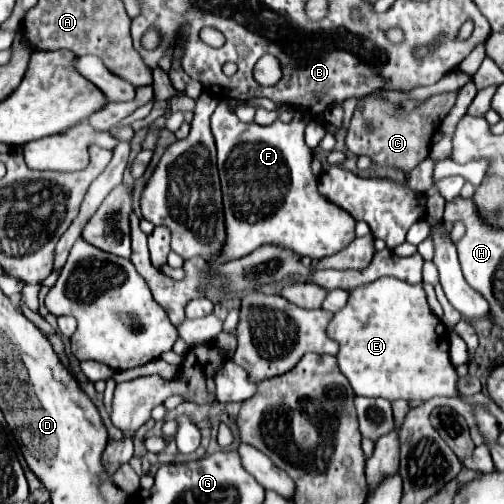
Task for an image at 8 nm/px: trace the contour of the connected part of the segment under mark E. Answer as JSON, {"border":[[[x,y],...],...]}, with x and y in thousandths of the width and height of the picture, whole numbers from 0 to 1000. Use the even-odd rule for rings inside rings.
{"border":[[[752,552],[736,563],[692,579],[692,599],[677,611],[649,647],[649,667],[673,679],[673,734],[696,758],[708,786],[843,798],[863,786],[915,790],[907,774],[907,738],[891,714],[891,667],[883,643],[859,623],[847,603],[839,563],[808,563],[788,552]]]}

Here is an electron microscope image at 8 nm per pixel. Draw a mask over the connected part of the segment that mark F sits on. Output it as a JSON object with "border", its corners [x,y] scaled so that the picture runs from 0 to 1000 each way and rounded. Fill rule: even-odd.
{"border":[[[446,198],[435,202],[431,218],[423,222],[417,234],[417,250],[423,274],[427,274],[427,286],[431,286],[431,321],[435,321],[435,353],[438,353],[438,369],[442,369],[442,409],[446,409],[446,444],[450,444],[450,480],[446,480],[446,488],[442,488],[438,516],[478,512],[478,508],[502,500],[506,492],[514,492],[514,488],[522,488],[522,484],[569,488],[569,492],[593,500],[597,508],[613,508],[613,512],[621,512],[621,516],[637,516],[637,512],[645,512],[645,508],[657,508],[657,504],[665,504],[665,500],[673,500],[677,492],[685,492],[685,488],[704,472],[704,460],[700,460],[704,437],[700,437],[685,417],[677,417],[677,413],[669,413],[665,405],[657,405],[653,397],[645,397],[645,389],[637,389],[633,377],[629,377],[633,357],[629,357],[629,349],[625,349],[621,337],[617,337],[621,306],[617,306],[617,294],[605,286],[605,274],[601,274],[601,258],[605,258],[605,250],[609,250],[609,242],[613,242],[613,234],[609,234],[605,226],[589,222],[589,226],[581,230],[581,238],[569,242],[569,246],[565,246],[565,242],[554,242],[554,238],[542,242],[542,246],[534,246],[534,250],[514,250],[514,246],[502,246],[502,242],[498,242],[498,246],[486,246],[486,242],[478,242],[478,238],[462,226],[462,218],[454,214],[454,202],[446,202]]]}

